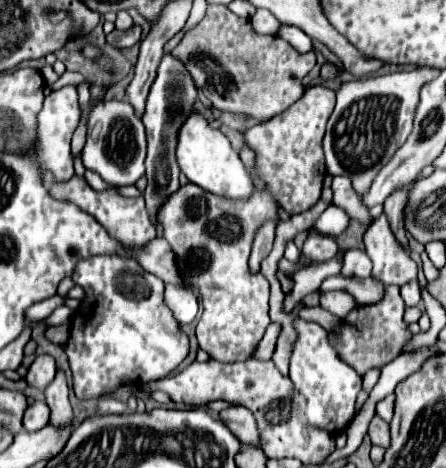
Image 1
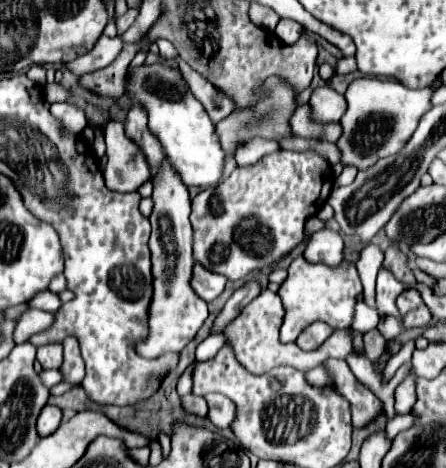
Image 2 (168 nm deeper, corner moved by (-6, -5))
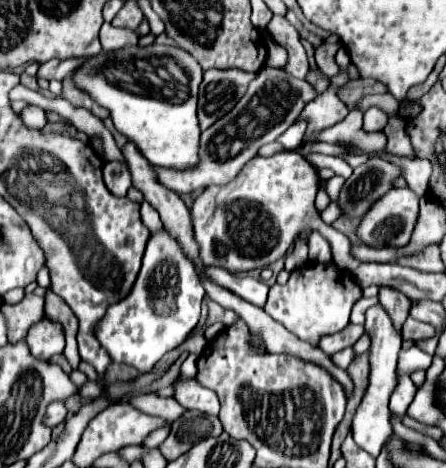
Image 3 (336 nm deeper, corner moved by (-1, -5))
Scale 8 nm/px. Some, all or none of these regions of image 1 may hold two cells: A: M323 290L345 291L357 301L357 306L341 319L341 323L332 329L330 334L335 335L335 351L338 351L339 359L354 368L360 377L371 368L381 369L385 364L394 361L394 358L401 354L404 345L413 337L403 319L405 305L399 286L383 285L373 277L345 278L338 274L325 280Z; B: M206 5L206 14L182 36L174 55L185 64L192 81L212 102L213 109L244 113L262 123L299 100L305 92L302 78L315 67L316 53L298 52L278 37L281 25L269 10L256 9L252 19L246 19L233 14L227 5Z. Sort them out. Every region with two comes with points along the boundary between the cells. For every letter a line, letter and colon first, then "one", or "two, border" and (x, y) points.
A: two, border (385, 285), (381, 298), (372, 303), (357, 305)
B: two, border (251, 19), (251, 26), (258, 33), (276, 35)

